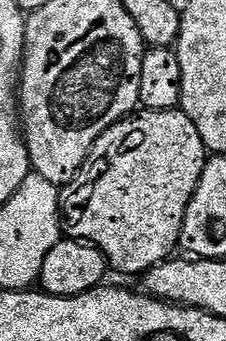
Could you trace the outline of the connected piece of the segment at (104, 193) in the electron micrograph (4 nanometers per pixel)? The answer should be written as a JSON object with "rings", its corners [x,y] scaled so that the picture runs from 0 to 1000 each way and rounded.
{"rings":[[[796,317],[624,326],[549,355],[509,358],[412,422],[412,446],[394,469],[381,472],[372,496],[341,510],[341,525],[323,534],[319,545],[283,557],[270,578],[270,645],[279,651],[283,692],[332,707],[389,707],[398,718],[416,718],[465,751],[487,792],[522,789],[535,801],[611,801],[611,806],[655,801],[664,789],[681,789],[712,768],[752,762],[770,751],[765,727],[779,733],[796,721],[810,642],[827,630],[827,607],[881,548],[881,525],[898,513],[898,490],[912,469],[916,440],[898,408],[881,396],[863,361],[845,361],[845,349],[827,334],[801,328]]]}

